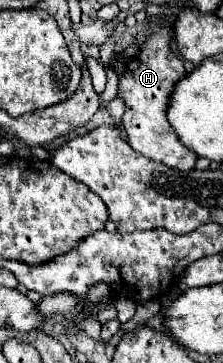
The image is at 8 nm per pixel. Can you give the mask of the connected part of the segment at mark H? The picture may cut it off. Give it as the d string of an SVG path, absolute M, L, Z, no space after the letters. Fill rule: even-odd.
M157 27L153 31L153 35L143 43L137 57L125 63L125 71L117 71L119 77L117 97L125 101L123 123L129 135L129 145L143 157L149 157L153 161L163 161L163 165L171 169L191 171L197 155L179 143L177 135L173 133L165 117L171 89L185 75L183 61L171 51L173 37L175 37L173 29L169 27Z

